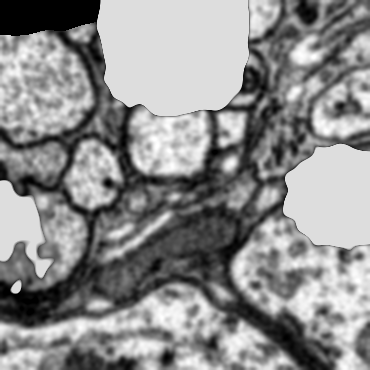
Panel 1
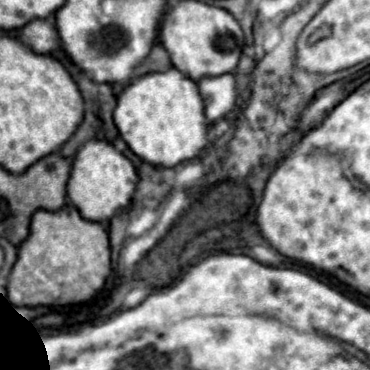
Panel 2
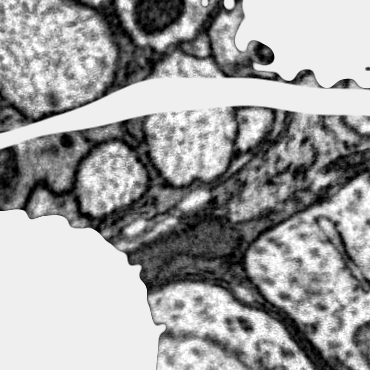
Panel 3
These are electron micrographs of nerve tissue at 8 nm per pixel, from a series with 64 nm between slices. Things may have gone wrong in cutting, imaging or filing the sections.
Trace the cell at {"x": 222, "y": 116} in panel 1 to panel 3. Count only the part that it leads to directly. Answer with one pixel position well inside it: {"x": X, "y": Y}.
{"x": 252, "y": 124}

